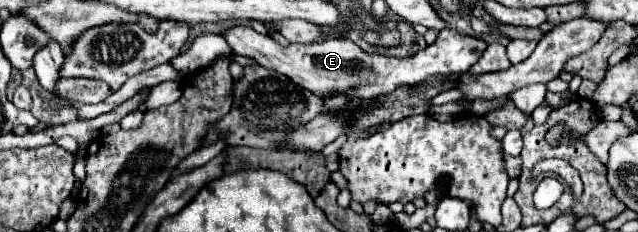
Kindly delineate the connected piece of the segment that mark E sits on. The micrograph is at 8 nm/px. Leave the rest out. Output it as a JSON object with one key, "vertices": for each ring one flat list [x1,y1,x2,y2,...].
{"vertices":[[233,27,223,37,231,45,233,53,249,57,261,67,269,67,277,73,287,75,291,81,303,85,315,95,345,95,349,99,373,99,377,95,389,95,401,85,417,85,431,75,467,73,487,47,485,41,471,35,461,35,453,29,443,29,433,45,407,59,391,59,377,53,365,53,347,39,325,39,309,45,281,47,269,35,259,35,249,27]]}

